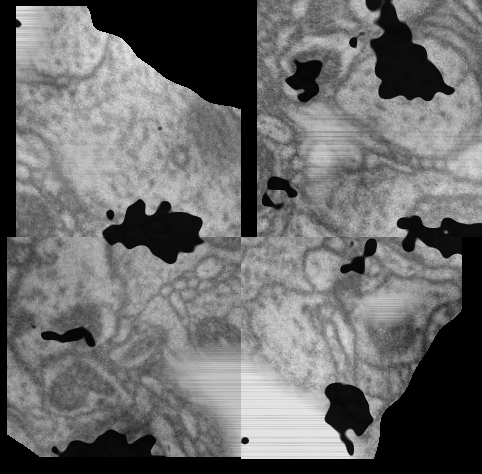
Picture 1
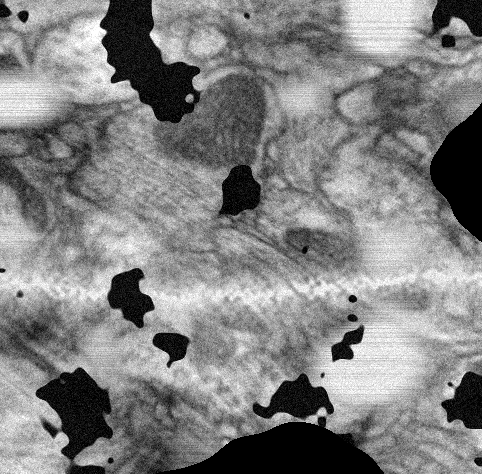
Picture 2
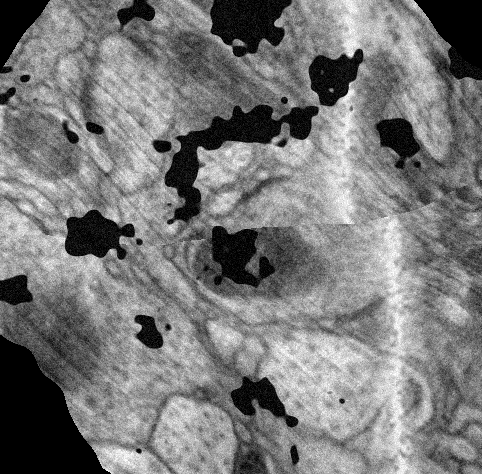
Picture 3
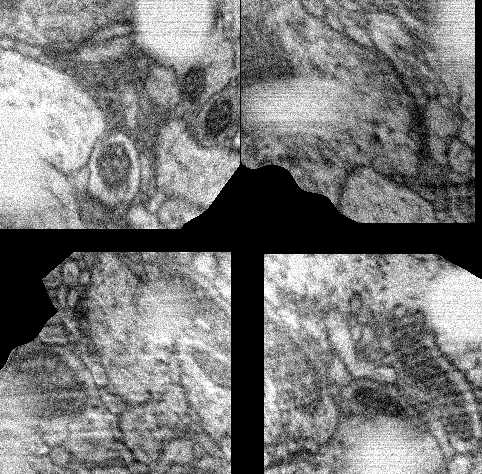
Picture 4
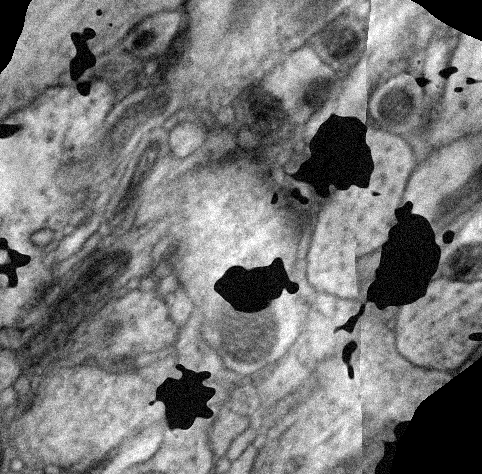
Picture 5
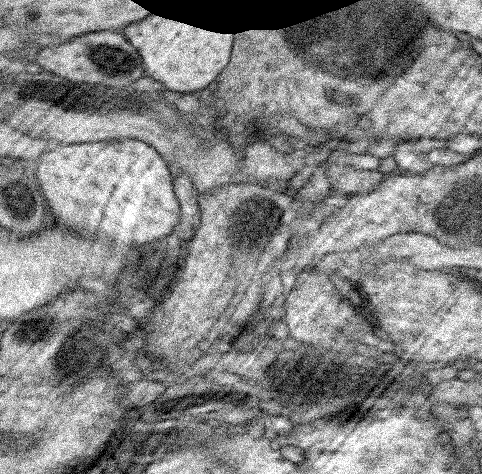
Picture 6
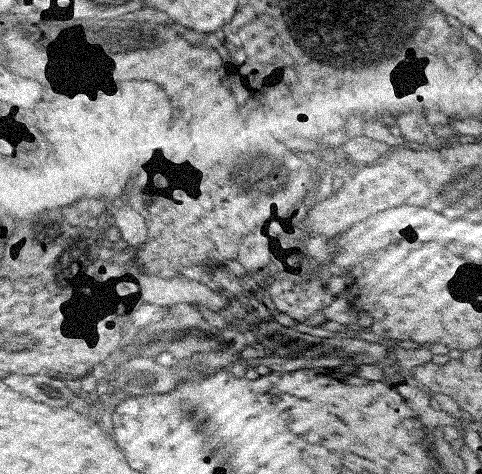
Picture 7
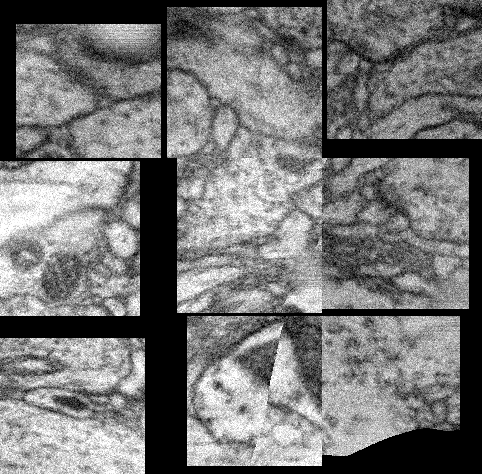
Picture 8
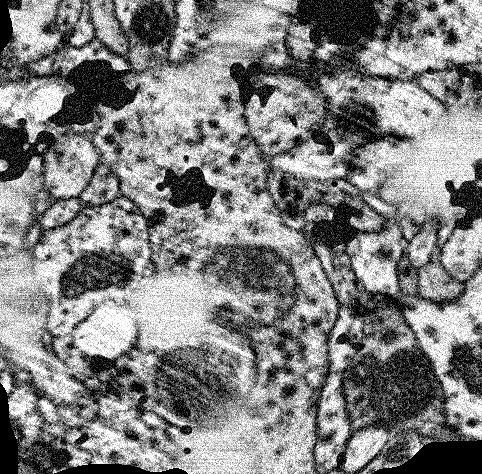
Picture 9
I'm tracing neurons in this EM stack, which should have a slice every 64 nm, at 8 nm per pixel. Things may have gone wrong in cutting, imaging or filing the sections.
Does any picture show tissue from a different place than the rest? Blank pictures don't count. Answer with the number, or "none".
9

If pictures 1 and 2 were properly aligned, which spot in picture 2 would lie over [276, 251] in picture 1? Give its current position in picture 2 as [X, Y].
[304, 123]

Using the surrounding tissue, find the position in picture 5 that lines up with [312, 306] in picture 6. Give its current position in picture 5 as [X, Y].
[142, 323]

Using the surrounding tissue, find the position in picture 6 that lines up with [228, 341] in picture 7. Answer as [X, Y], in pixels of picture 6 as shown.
[244, 396]

